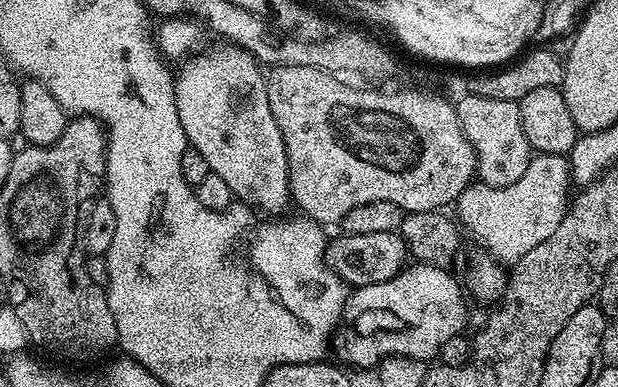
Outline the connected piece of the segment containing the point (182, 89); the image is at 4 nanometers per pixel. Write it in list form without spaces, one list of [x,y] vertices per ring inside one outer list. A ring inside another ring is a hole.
[[[236,44],[218,45],[214,52],[202,51],[196,58],[186,59],[185,69],[176,73],[173,89],[183,134],[188,147],[203,154],[209,171],[231,186],[240,203],[262,213],[270,212],[265,213],[270,217],[277,216],[273,218],[284,217],[281,215],[291,208],[289,167],[283,134],[279,134],[275,114],[271,114],[267,102],[266,73],[252,54]]]

